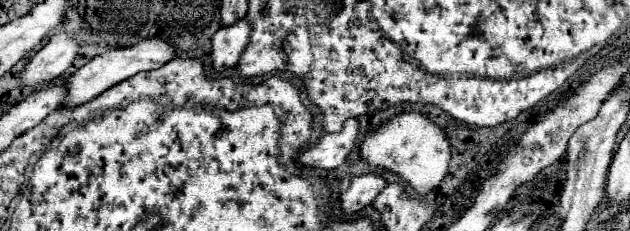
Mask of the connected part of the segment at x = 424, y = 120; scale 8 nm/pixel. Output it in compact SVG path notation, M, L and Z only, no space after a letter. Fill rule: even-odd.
M402 111L396 117L380 123L360 145L360 159L372 167L382 167L400 175L418 195L426 195L438 189L440 181L448 173L450 163L450 141L446 131L430 121L426 113Z

